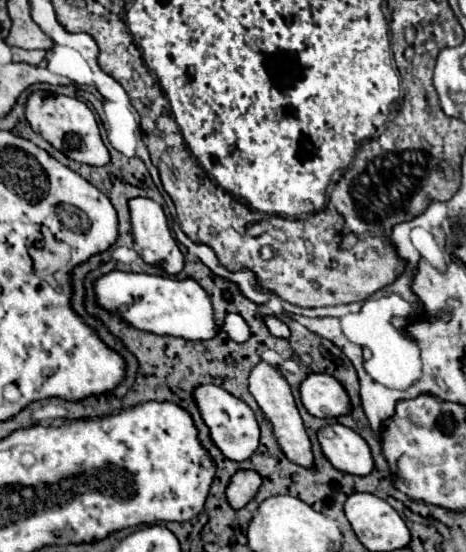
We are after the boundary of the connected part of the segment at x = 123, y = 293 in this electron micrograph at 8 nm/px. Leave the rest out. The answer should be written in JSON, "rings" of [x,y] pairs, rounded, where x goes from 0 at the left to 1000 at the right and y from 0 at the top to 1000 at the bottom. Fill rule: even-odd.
{"rings":[[[234,493],[204,514],[208,547],[221,558],[268,558],[260,565],[285,594],[333,605],[380,605],[399,616],[448,616],[470,598],[457,580],[457,558],[444,529],[410,504],[376,507],[358,500]]]}

